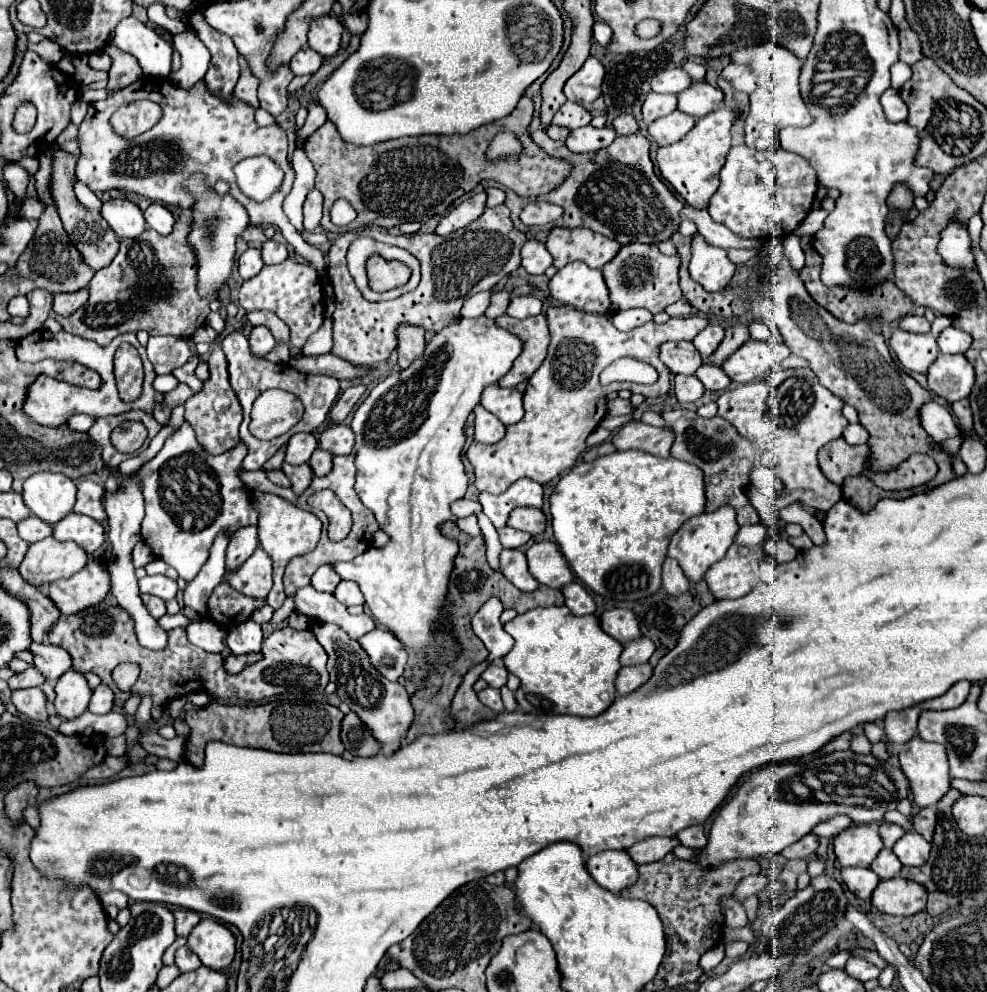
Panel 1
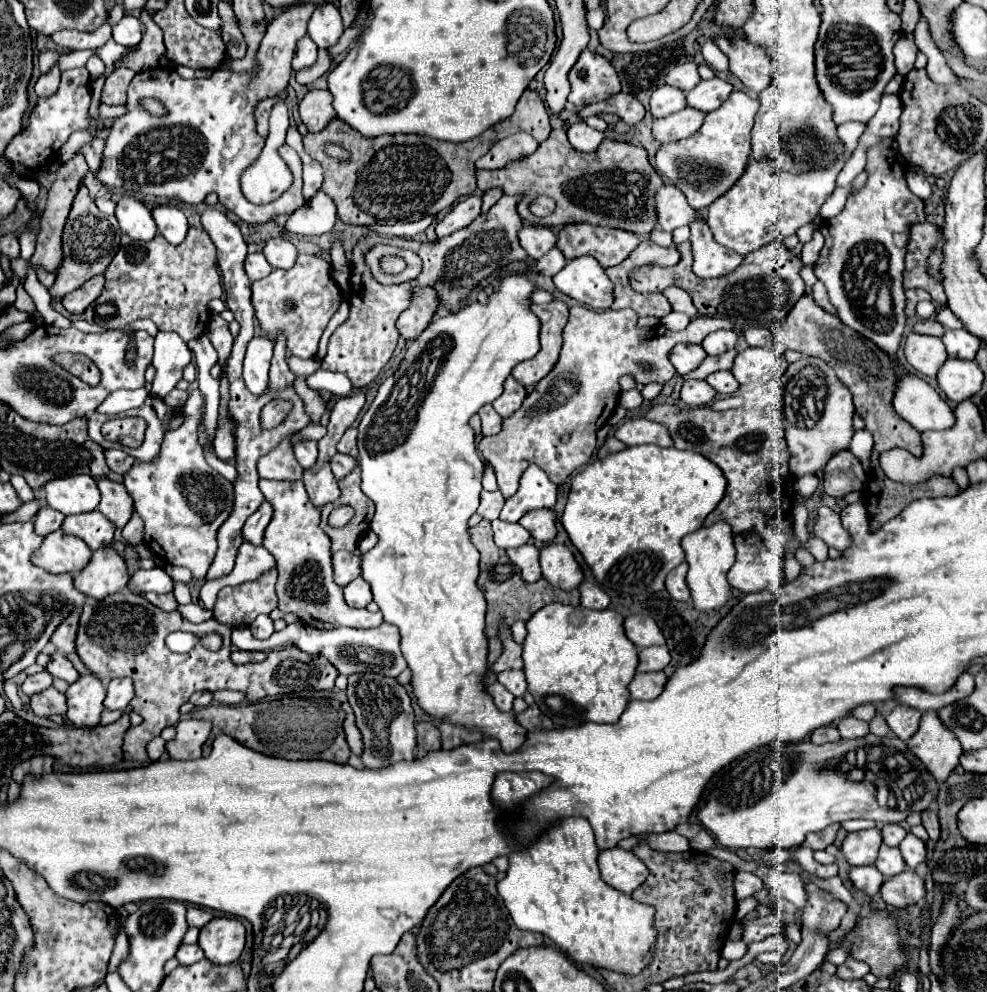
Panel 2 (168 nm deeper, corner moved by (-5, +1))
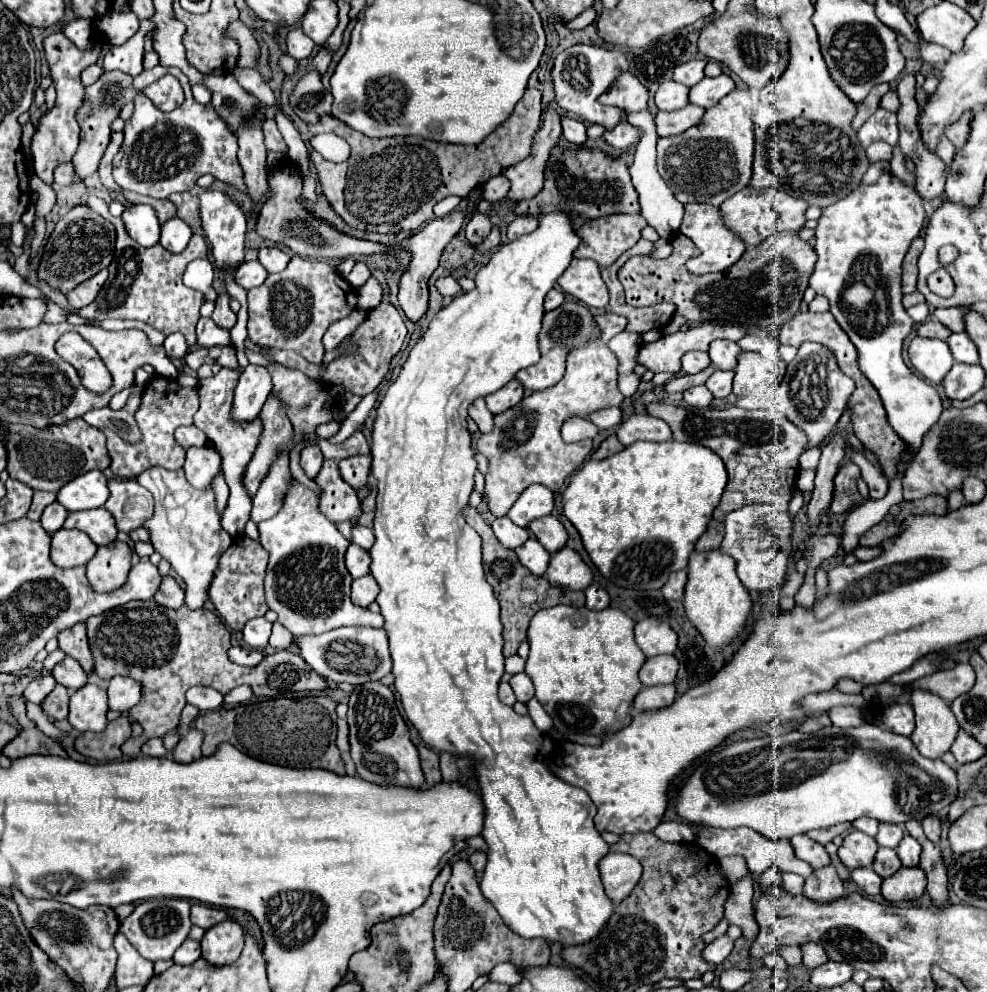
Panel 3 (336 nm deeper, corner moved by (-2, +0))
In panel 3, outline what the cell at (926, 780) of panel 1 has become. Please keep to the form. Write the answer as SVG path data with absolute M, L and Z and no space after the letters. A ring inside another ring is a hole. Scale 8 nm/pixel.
M914 689L910 703L916 713L916 729L910 739L924 757L942 757L960 729L950 705L926 689Z

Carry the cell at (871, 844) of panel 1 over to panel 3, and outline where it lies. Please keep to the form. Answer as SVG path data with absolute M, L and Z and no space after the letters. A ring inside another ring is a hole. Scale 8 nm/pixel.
M852 831L844 837L844 843L838 849L838 857L852 871L858 867L870 867L876 851L878 851L878 843L874 837L862 831Z

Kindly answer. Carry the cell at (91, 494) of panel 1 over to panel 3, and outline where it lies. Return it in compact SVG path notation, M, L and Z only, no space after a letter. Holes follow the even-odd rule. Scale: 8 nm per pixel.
M134 479L126 481L110 481L110 499L106 501L106 509L114 515L118 531L130 533L140 529L154 513L154 497L138 485Z

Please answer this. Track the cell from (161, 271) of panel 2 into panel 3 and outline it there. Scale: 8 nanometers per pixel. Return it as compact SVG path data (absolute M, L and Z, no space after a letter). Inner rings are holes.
M110 217L108 221L116 227L116 251L114 251L114 261L110 263L110 277L108 277L106 285L102 287L100 295L96 297L96 301L78 313L84 317L90 317L90 319L98 319L98 321L102 321L102 319L138 319L138 321L144 321L144 323L152 325L154 329L162 331L164 335L170 335L176 331L186 335L186 331L188 331L186 341L190 347L194 347L196 345L196 323L200 319L200 305L204 301L204 295L196 289L186 287L182 283L182 273L192 259L206 257L206 253L208 253L206 239L202 235L194 235L188 243L188 249L174 255L174 253L166 251L160 243L154 247L148 247L148 249L140 247L126 233L122 219Z

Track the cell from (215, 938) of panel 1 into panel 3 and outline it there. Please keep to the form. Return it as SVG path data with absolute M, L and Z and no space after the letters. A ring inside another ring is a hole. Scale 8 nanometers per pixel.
M222 921L202 937L202 959L212 965L234 963L244 949L244 929L236 921Z

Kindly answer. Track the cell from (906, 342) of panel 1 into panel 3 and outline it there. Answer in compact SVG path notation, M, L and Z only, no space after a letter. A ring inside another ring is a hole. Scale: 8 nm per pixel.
M916 337L908 349L914 369L924 375L930 383L942 383L944 375L952 369L954 357L946 341Z

